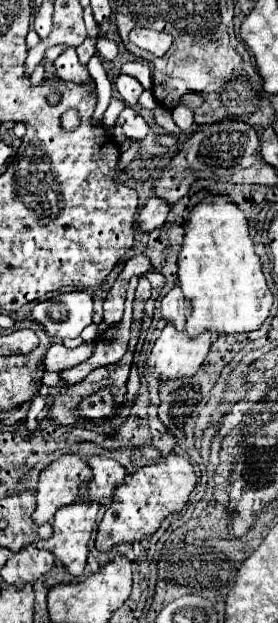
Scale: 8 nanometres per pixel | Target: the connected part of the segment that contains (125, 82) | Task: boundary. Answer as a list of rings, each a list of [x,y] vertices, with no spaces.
[[[119,73],[119,75],[117,75],[115,87],[117,87],[117,91],[119,91],[121,99],[123,99],[127,105],[131,105],[131,107],[133,107],[133,105],[137,105],[139,95],[143,93],[141,83],[139,83],[135,77],[125,75],[125,73]]]

